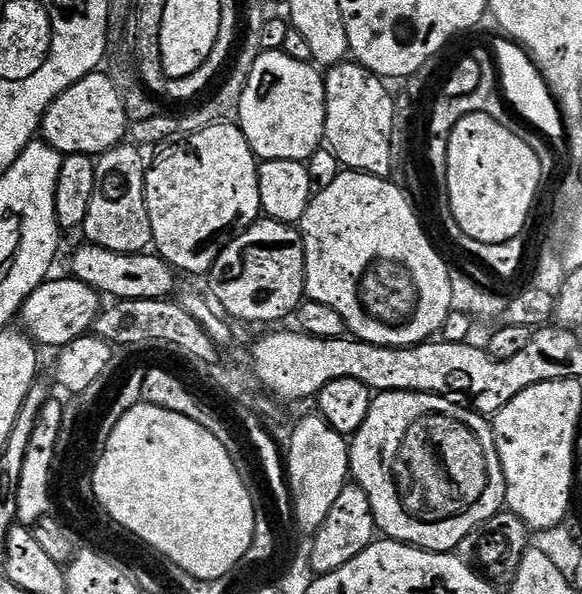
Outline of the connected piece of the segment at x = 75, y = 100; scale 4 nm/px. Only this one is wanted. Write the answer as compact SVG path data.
M105 73L101 74L88 75L75 85L71 85L58 99L54 99L41 119L40 134L43 136L44 142L51 144L56 151L60 151L62 156L83 154L100 157L104 151L110 151L112 147L118 146L126 138L131 120L125 115L124 103L120 100L110 76Z

